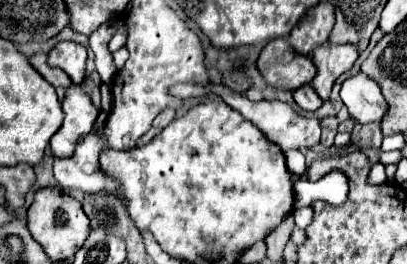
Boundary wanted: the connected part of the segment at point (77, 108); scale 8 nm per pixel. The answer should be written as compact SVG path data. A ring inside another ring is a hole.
M74 85L66 99L62 101L64 123L50 139L50 149L54 157L70 157L76 145L94 129L98 109L92 105L90 97L82 91L80 85Z

